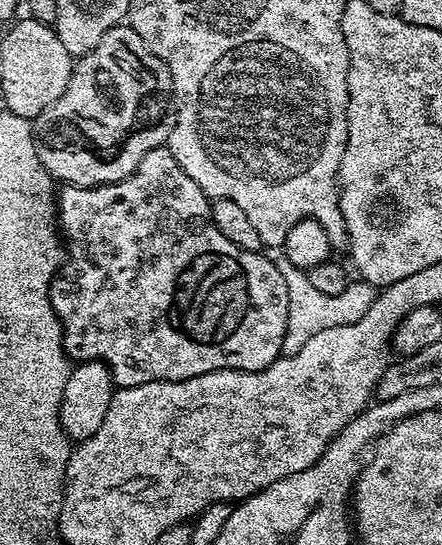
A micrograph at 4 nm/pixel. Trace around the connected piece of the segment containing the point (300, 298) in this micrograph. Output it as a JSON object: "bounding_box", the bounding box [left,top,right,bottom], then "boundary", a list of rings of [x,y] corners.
{"bounding_box":[275,256,377,354],"boundary":[[[283,256],[275,259],[278,272],[282,272],[282,280],[286,280],[286,296],[288,297],[288,315],[286,316],[286,336],[282,340],[284,354],[297,354],[306,348],[306,340],[318,332],[326,332],[326,328],[334,328],[342,324],[356,322],[362,317],[369,304],[376,299],[377,287],[369,286],[363,280],[356,280],[349,290],[341,289],[334,295],[318,292],[314,284],[310,284],[307,273],[300,270]]]}

